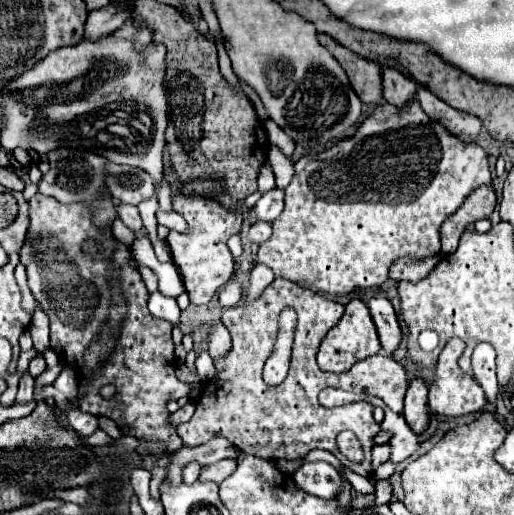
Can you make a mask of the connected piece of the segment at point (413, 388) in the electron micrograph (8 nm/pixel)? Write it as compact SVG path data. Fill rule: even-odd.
M413 376L404 398L403 414L407 416L407 424L415 434L421 434L427 430L427 420L429 420L427 390L429 390L427 382L419 376Z

